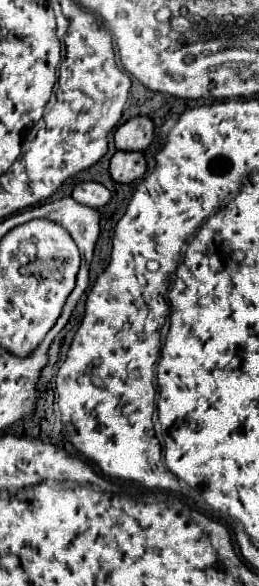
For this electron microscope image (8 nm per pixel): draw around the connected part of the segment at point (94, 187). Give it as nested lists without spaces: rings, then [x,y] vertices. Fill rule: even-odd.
[[[78,183],[72,191],[72,199],[86,205],[86,207],[102,207],[110,201],[110,191],[100,183]]]

